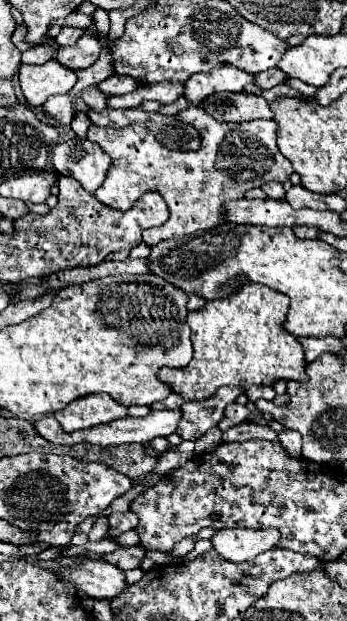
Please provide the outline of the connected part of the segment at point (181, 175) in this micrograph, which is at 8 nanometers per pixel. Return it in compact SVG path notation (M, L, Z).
M192 106L190 110L184 110L182 114L178 114L178 118L182 118L182 122L194 124L202 136L202 148L198 152L178 152L178 150L166 150L162 144L158 144L152 136L152 132L144 126L132 124L126 128L100 128L100 126L90 126L88 130L88 140L98 144L102 150L106 150L106 154L110 154L110 158L114 158L114 166L110 166L110 170L106 172L106 180L102 182L102 186L94 192L94 196L114 208L114 210L130 210L130 206L146 192L158 192L166 202L168 202L168 210L170 210L170 218L156 228L148 228L144 232L144 242L146 244L158 244L162 240L170 240L170 238L182 238L188 236L196 230L208 230L212 226L220 226L224 224L224 214L222 214L222 206L228 200L238 200L244 196L246 190L250 188L258 188L270 180L278 180L278 182L286 182L290 178L292 164L280 154L278 146L276 146L276 122L274 120L252 120L252 122L242 122L242 124L232 124L232 122L218 122L214 118L210 118L200 106Z

